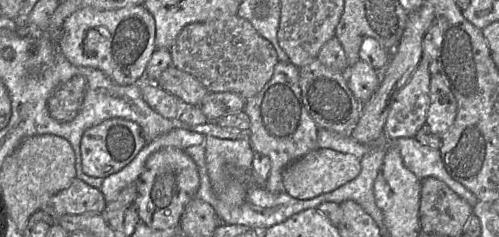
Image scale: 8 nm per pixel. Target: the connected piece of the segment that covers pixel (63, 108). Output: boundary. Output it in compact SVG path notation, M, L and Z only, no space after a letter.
M78 75L62 85L48 100L50 115L58 121L70 121L82 103L86 87L84 77Z

